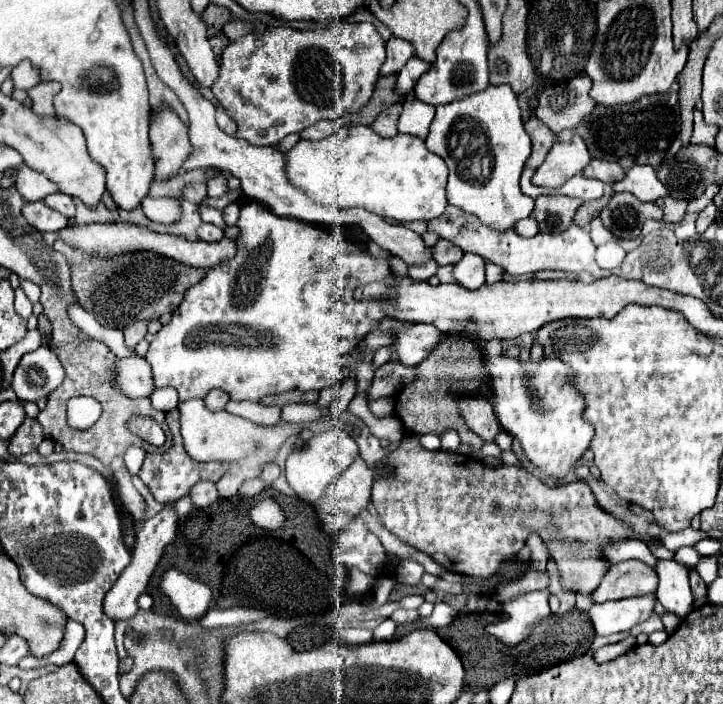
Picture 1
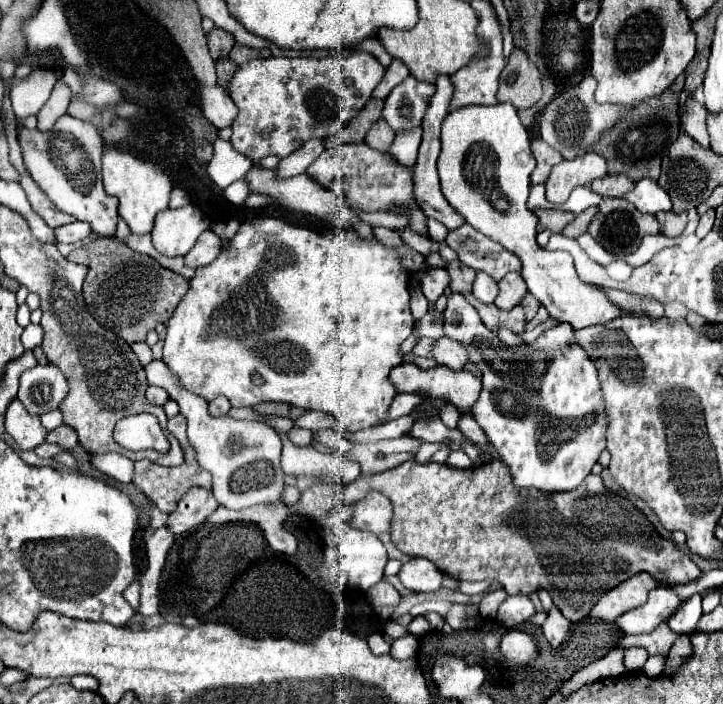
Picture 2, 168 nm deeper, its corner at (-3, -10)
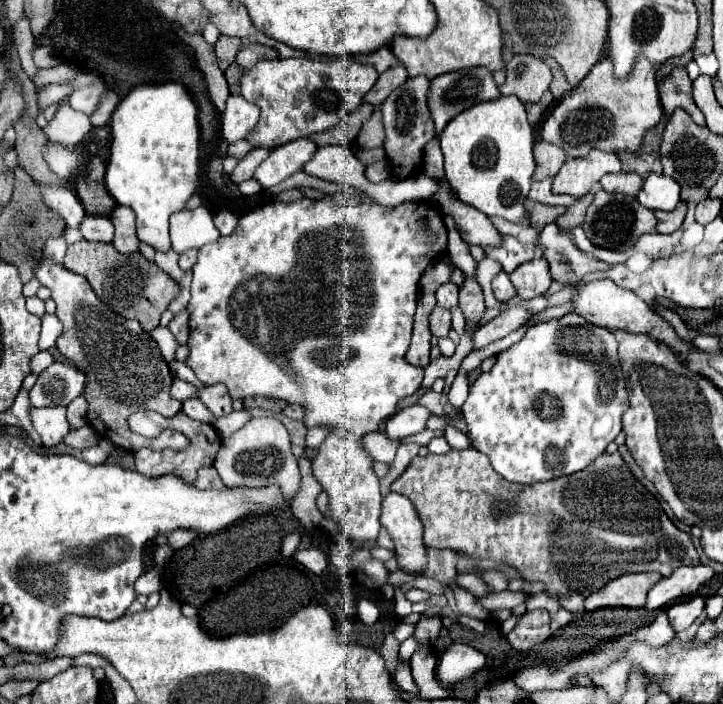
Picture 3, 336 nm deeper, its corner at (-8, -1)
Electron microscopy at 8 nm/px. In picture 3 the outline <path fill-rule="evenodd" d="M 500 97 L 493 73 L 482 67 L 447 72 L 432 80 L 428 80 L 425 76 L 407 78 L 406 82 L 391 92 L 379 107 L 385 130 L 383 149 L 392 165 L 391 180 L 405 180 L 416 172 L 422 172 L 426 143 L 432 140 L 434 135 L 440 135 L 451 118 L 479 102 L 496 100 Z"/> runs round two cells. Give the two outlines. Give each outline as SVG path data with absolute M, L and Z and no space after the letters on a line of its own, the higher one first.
M473 67L462 71L447 72L447 74L432 78L428 88L427 104L433 120L435 135L440 135L451 118L458 116L464 110L468 110L479 102L496 100L500 97L499 87L494 82L493 73L486 68Z
M425 76L409 77L404 84L391 92L379 107L385 130L383 149L386 152L387 160L392 165L391 180L405 180L415 175L416 172L422 172L426 143L435 135L433 120L427 104L429 84L430 80Z

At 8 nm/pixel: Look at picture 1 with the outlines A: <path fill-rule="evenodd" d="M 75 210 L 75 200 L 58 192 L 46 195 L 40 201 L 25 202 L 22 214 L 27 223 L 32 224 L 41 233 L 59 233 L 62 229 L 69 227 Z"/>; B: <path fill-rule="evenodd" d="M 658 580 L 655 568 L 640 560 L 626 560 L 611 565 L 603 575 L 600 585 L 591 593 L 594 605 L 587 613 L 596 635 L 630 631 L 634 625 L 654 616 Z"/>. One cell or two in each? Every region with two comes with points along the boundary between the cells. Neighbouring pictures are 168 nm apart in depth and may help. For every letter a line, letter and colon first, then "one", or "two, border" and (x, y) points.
A: two, border (42, 200), (48, 207), (58, 210), (69, 220)
B: two, border (654, 594), (645, 593), (605, 600), (594, 604)

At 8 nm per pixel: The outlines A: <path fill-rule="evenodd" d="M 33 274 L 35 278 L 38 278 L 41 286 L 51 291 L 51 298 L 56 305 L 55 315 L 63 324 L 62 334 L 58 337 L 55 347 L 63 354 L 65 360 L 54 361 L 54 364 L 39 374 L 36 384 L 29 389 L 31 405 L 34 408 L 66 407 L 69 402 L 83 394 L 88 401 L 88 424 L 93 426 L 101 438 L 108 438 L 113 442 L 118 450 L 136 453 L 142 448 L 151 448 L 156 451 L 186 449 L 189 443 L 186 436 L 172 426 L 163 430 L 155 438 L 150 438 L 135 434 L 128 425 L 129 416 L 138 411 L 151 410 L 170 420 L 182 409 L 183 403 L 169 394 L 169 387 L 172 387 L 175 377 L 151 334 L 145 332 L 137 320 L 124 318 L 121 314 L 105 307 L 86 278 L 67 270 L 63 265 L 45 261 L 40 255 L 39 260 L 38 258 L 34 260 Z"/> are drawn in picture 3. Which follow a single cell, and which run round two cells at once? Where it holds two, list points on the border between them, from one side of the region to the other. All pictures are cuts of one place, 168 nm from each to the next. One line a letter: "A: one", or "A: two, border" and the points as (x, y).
A: two, border (65, 360), (68, 360), (86, 376), (83, 393)

